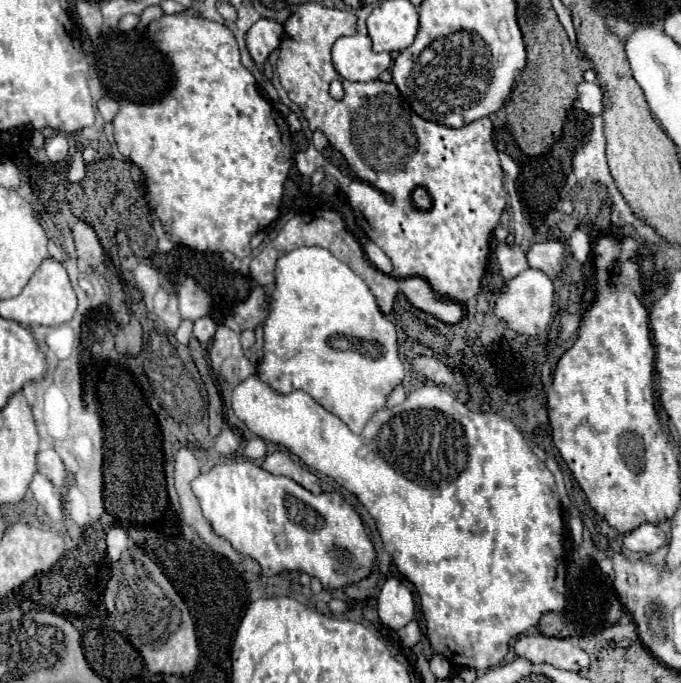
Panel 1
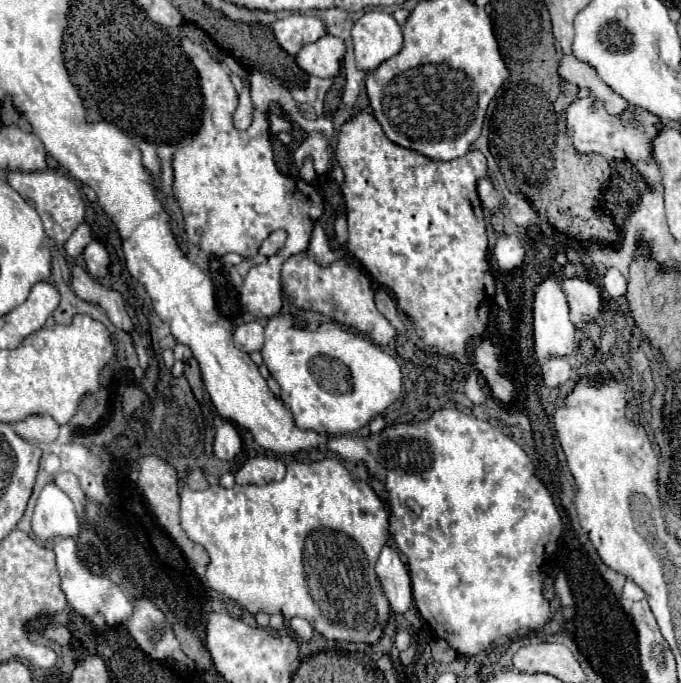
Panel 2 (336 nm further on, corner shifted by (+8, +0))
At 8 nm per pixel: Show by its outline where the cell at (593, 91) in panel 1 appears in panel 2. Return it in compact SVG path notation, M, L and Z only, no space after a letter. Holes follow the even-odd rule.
M592 97L576 99L566 109L566 127L572 131L570 139L580 153L596 153L608 157L608 159L634 159L634 161L648 161L652 151L652 139L658 131L660 119L648 111L642 111L640 107L634 107L632 123L622 125L620 117L614 117L606 113L600 101Z

